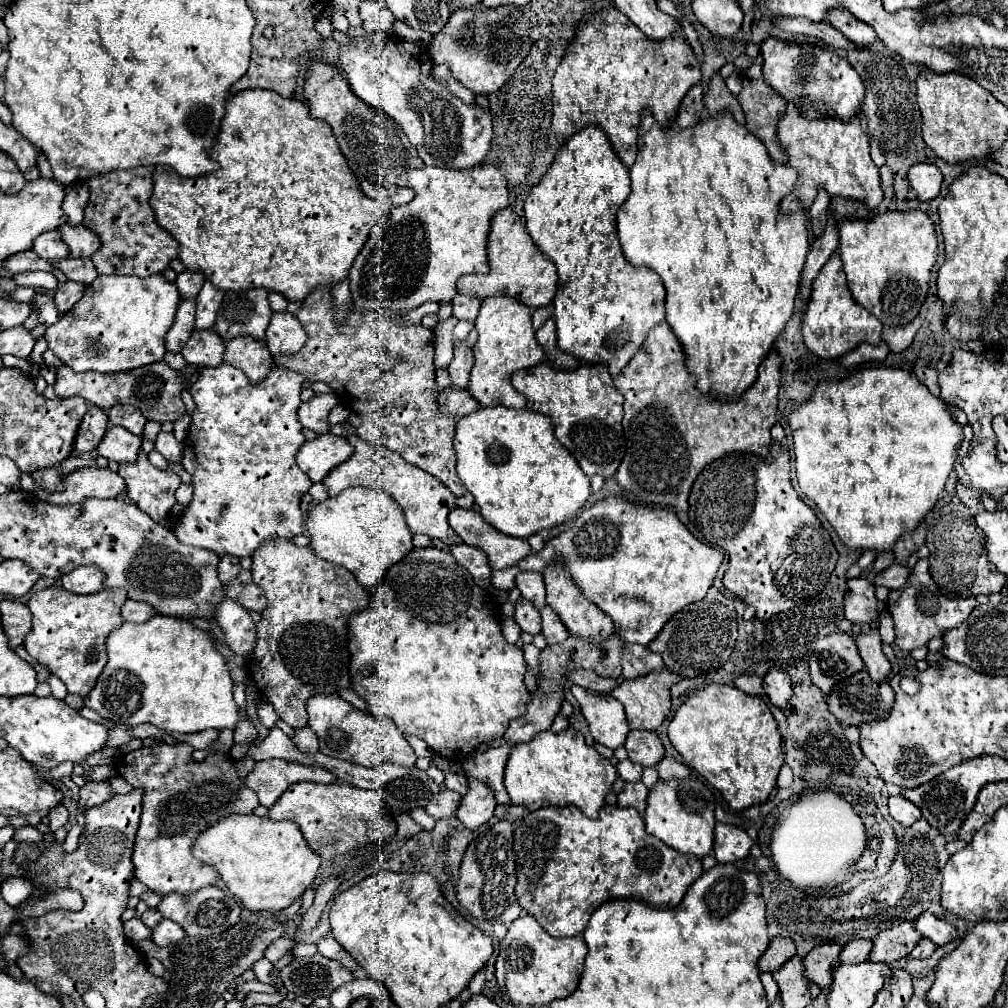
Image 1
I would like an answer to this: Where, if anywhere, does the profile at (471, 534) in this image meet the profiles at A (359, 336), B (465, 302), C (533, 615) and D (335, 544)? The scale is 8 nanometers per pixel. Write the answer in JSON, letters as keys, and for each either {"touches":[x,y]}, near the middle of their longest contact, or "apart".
{"A":{"touches":[464,507]},"B":"apart","C":"apart","D":"apart"}

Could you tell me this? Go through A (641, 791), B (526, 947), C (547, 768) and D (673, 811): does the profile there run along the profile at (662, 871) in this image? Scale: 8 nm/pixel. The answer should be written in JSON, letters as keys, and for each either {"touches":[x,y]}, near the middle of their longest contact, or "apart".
{"A":{"touches":[629,807]},"B":{"touches":[546,930]},"C":{"touches":[570,804]},"D":{"touches":[667,844]}}

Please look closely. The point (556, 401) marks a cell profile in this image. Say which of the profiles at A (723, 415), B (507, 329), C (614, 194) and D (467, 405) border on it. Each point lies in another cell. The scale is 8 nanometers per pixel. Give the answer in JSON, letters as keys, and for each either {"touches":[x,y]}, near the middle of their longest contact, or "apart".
{"A":{"touches":[621,424]},"B":{"touches":[518,390]},"C":{"touches":[598,363]},"D":"apart"}

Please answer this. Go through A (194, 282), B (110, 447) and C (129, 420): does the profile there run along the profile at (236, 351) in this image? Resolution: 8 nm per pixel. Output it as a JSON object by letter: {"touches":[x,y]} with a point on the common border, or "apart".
{"A":"apart","B":"apart","C":"apart"}

